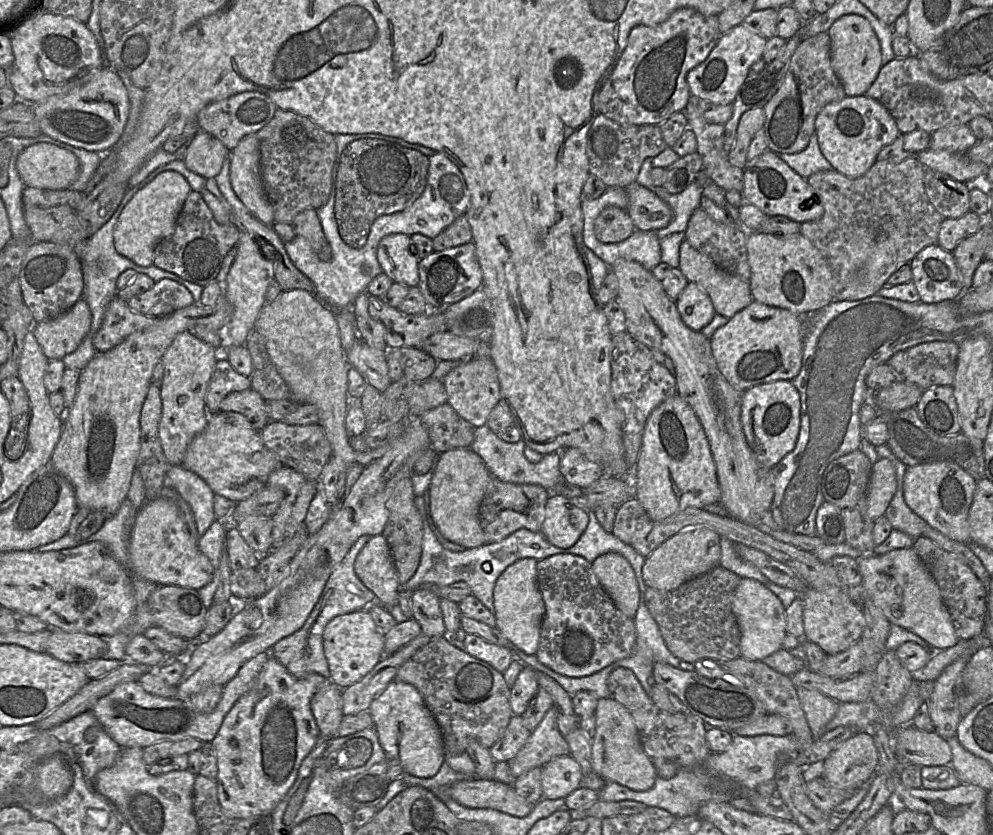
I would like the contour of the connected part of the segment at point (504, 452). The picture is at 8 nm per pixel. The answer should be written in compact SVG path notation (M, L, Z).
M485 424L475 428L470 449L482 458L491 475L502 482L536 484L545 488L549 493L558 492L565 481L559 470L560 454L552 452L543 455L540 462L531 463L524 456L524 447L525 443L521 439L516 443L504 442Z

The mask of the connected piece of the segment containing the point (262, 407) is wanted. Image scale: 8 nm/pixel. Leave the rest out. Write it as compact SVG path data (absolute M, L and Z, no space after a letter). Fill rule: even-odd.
M251 388L229 393L220 403L219 410L244 415L251 426L258 431L272 421L266 409L266 400Z

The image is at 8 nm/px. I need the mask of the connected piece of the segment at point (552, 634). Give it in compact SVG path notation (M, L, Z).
M557 554L539 560L536 570L537 585L545 604L539 644L535 653L540 663L568 677L584 677L627 658L632 653L636 642L634 618L625 616L616 608L593 573L590 562L577 555Z

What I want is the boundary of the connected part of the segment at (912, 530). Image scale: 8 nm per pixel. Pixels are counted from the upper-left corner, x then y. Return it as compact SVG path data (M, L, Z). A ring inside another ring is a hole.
M886 444L875 447L879 458L890 459L896 477L896 491L885 509L884 516L889 520L892 529L901 531L914 540L922 536L928 524L916 515L903 498L903 478L907 466L898 460Z

